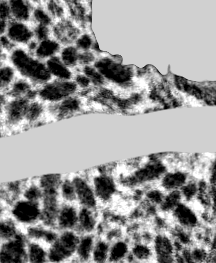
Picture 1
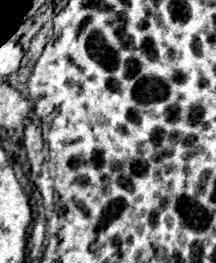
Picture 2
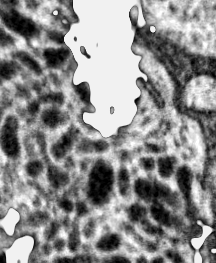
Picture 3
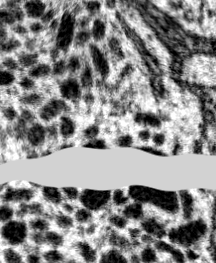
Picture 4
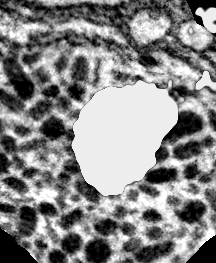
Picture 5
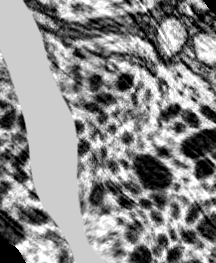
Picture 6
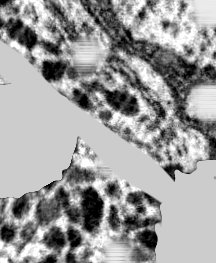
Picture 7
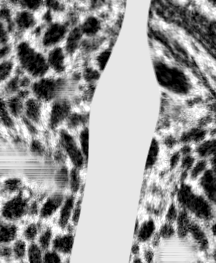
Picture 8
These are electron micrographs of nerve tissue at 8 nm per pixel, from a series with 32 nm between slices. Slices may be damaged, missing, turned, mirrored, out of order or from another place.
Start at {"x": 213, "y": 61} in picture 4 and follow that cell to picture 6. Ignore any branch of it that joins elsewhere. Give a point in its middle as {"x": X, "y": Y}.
{"x": 170, "y": 36}

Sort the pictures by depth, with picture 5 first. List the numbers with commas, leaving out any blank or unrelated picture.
5, 2, 4, 6, 3, 7, 8, 1

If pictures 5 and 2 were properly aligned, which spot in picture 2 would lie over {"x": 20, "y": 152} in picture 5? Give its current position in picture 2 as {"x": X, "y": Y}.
{"x": 169, "y": 189}

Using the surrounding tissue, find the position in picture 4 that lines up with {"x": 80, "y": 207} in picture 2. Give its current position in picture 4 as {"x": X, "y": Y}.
{"x": 90, "y": 5}

